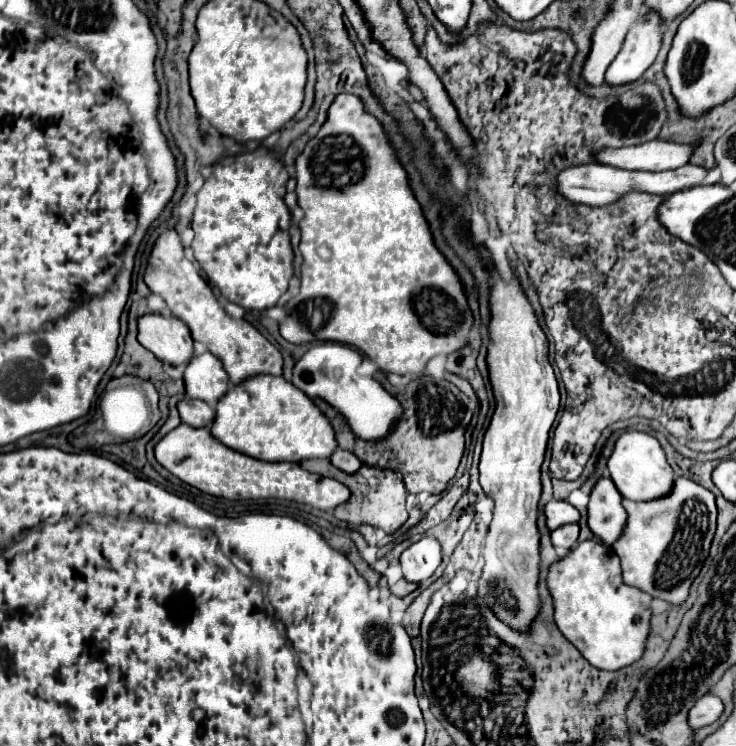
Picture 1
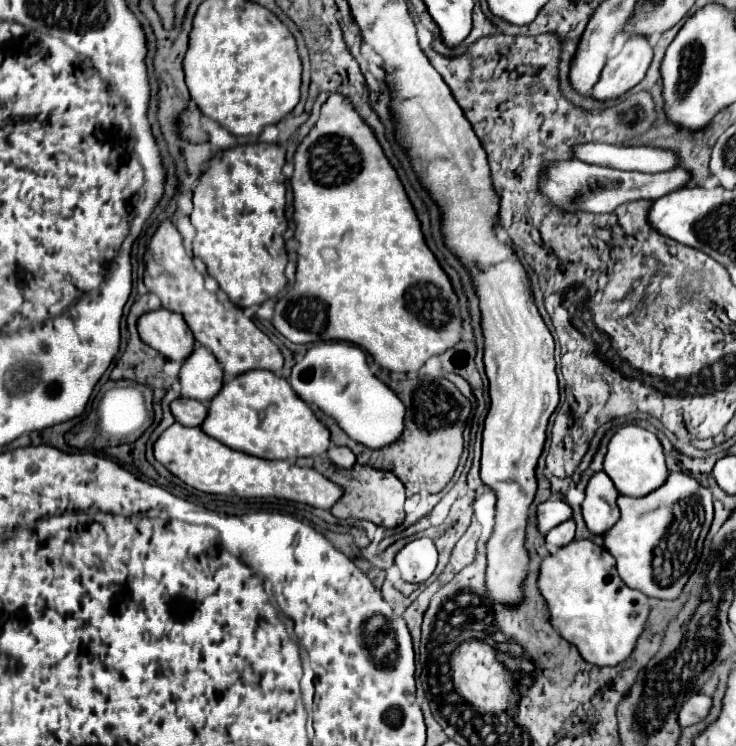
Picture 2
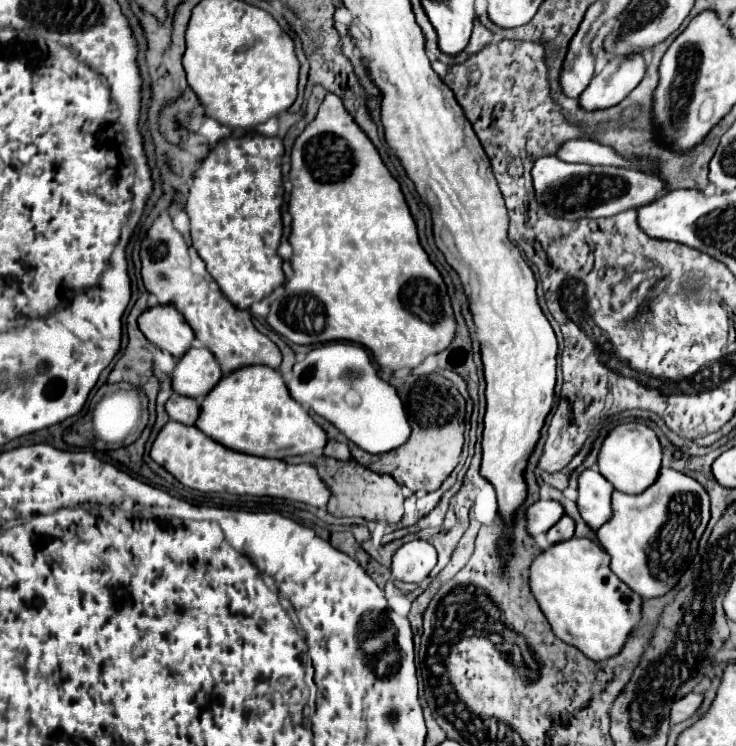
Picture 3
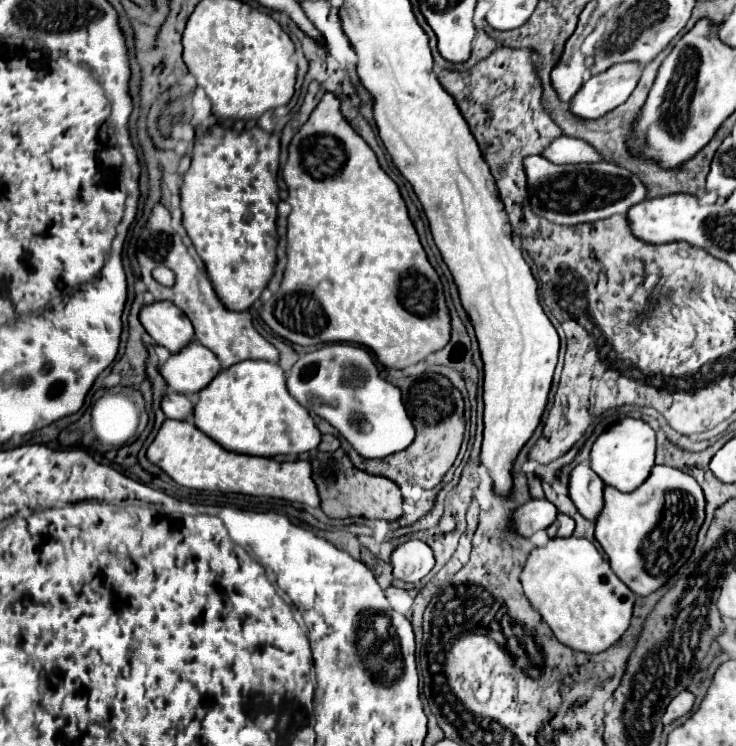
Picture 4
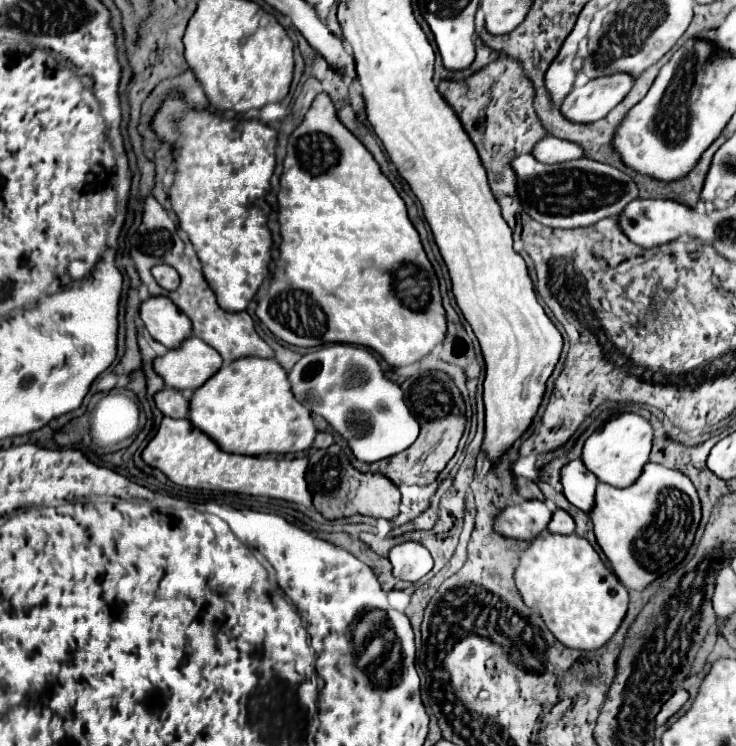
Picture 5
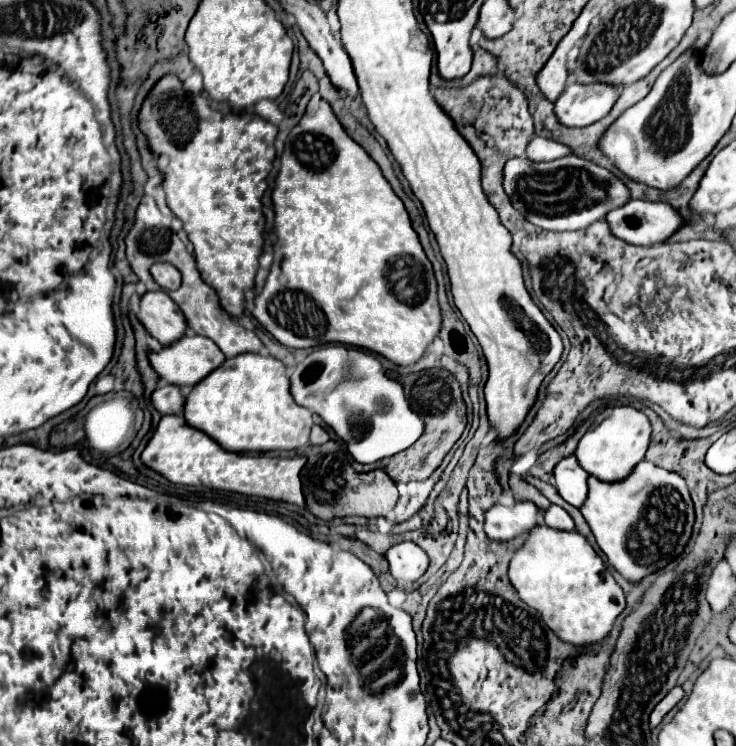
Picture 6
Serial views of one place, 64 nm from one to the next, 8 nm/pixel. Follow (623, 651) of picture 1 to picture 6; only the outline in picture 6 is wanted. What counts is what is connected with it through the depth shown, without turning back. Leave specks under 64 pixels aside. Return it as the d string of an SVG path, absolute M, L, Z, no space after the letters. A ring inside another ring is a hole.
M546 524L536 526L512 558L508 576L520 598L542 614L546 626L562 642L572 646L588 646L604 640L626 608L622 588L588 540L578 532L562 532Z

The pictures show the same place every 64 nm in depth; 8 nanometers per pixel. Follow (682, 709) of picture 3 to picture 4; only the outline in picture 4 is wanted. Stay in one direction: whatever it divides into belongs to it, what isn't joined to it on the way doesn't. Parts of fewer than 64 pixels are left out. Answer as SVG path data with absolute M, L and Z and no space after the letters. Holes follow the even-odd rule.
M680 692L680 694L668 704L662 722L664 722L664 724L672 724L674 720L686 716L686 714L692 710L692 706L694 706L694 694L692 694L692 692Z

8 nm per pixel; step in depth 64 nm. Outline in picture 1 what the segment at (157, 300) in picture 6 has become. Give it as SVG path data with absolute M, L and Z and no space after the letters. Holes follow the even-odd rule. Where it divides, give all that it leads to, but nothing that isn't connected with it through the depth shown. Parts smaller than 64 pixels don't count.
M146 314L138 320L138 342L160 362L186 366L194 356L194 340L188 326L178 318Z

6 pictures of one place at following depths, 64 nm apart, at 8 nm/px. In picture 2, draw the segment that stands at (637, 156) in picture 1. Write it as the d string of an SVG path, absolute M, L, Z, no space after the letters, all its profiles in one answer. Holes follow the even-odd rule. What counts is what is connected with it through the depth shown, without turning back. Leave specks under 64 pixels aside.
M580 144L574 148L574 156L588 164L610 166L618 170L664 172L676 168L676 152L668 152L668 148Z

